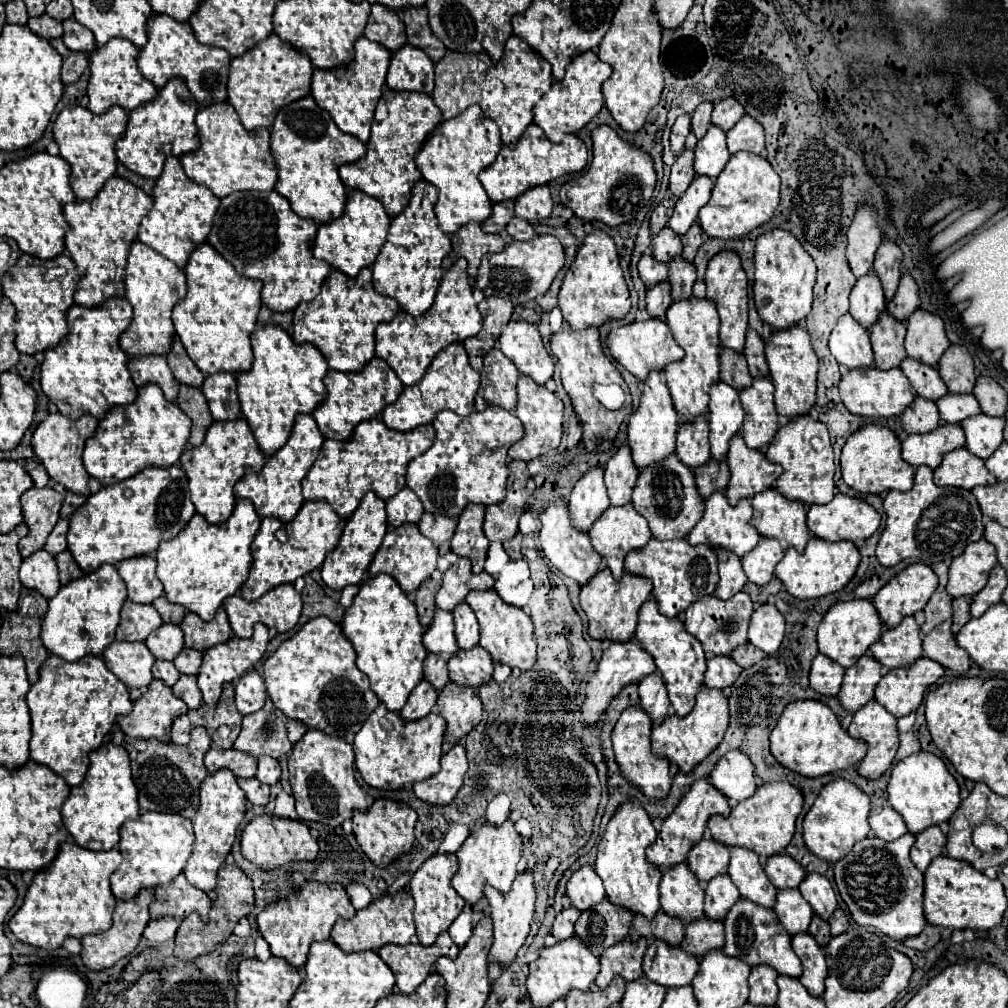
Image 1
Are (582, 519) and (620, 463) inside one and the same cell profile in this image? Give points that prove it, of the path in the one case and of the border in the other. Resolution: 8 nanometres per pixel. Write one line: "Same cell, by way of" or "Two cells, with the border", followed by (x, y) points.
Two cells, with the border (604, 467), (604, 483), (607, 487), (607, 492), (610, 498), (610, 505)

